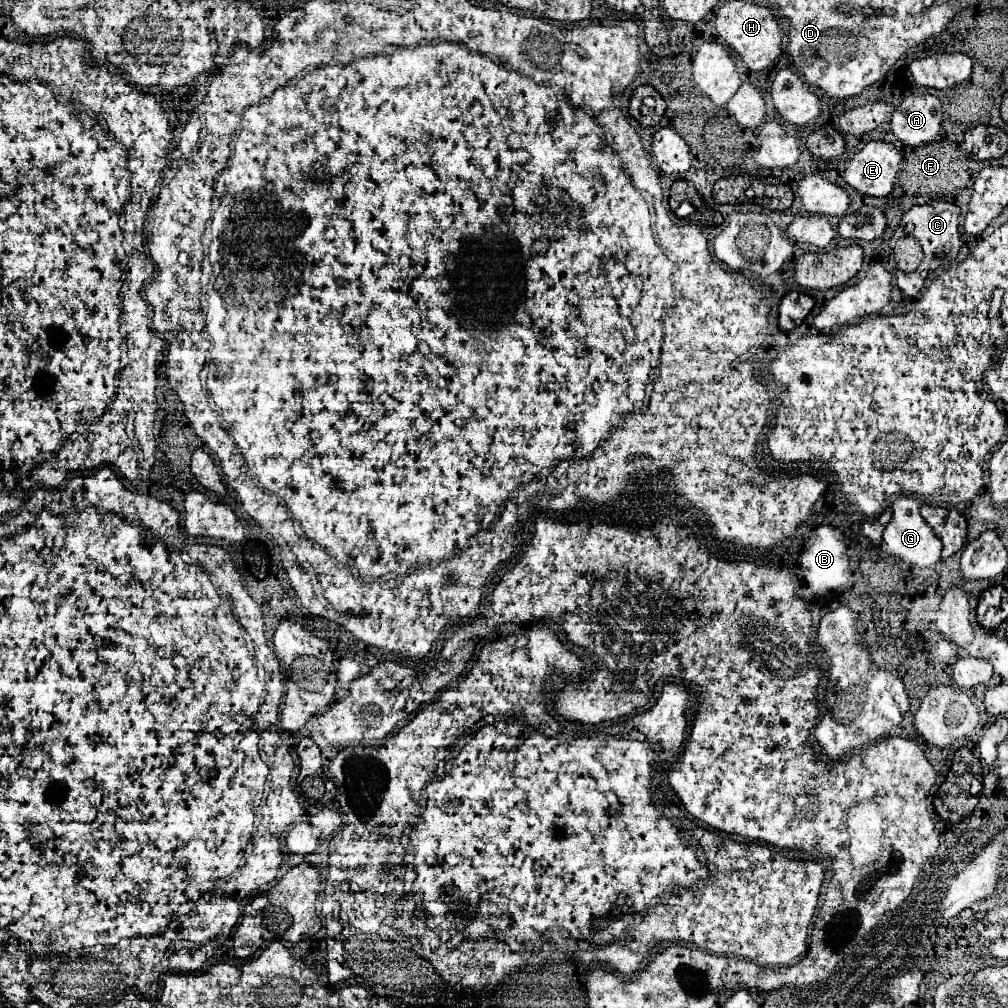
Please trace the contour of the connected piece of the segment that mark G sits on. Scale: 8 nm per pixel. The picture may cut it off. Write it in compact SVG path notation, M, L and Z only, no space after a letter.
M898 497L894 501L894 515L888 523L888 527L884 529L884 541L880 545L880 549L886 555L894 555L898 559L902 559L908 565L918 565L918 567L930 567L934 563L940 561L940 553L942 553L942 541L936 537L936 533L932 531L932 527L922 519L920 515L920 499L914 497Z

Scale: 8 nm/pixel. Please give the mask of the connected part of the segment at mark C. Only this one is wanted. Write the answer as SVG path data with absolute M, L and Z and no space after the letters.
M934 201L928 205L914 205L910 211L906 211L900 219L900 223L914 223L914 237L920 239L920 245L924 249L924 261L922 269L926 271L936 271L944 265L948 265L960 251L962 239L958 231L958 217L960 217L960 207L956 203L948 201Z

